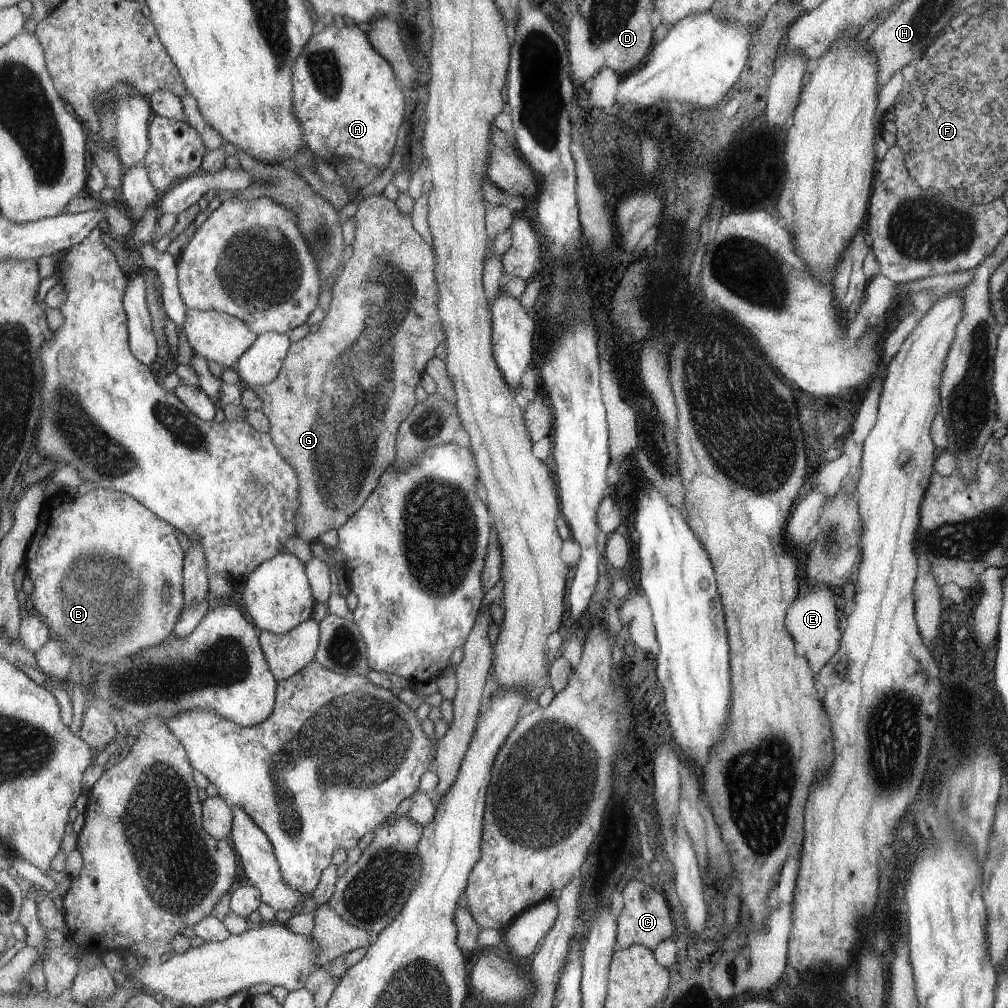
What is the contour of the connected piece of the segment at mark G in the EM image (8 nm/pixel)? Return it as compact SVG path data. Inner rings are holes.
M383 193L365 196L359 202L356 218L356 239L353 244L353 254L349 258L341 276L338 278L334 290L333 300L327 315L320 323L318 331L310 331L302 339L292 342L288 358L277 378L262 387L245 386L255 392L262 399L261 410L269 417L271 434L280 453L297 469L300 480L300 501L302 508L298 515L298 532L302 540L309 544L311 540L318 540L321 535L333 529L340 530L373 494L379 486L380 478L385 474L388 466L395 464L397 443L401 423L411 414L417 402L417 386L426 372L428 362L435 356L435 350L441 343L446 342L444 324L439 316L439 285L436 281L436 252L426 238L416 229L411 215L400 211L397 203L385 197Z

